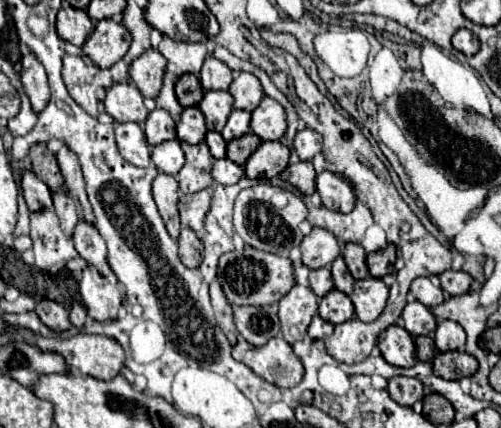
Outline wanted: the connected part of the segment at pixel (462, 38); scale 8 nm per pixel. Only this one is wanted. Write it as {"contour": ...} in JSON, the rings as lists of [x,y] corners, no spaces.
{"contour":[[[459,30],[451,42],[453,42],[455,50],[459,50],[467,56],[473,56],[479,50],[479,38],[475,38],[475,34],[471,34],[471,30]]]}

